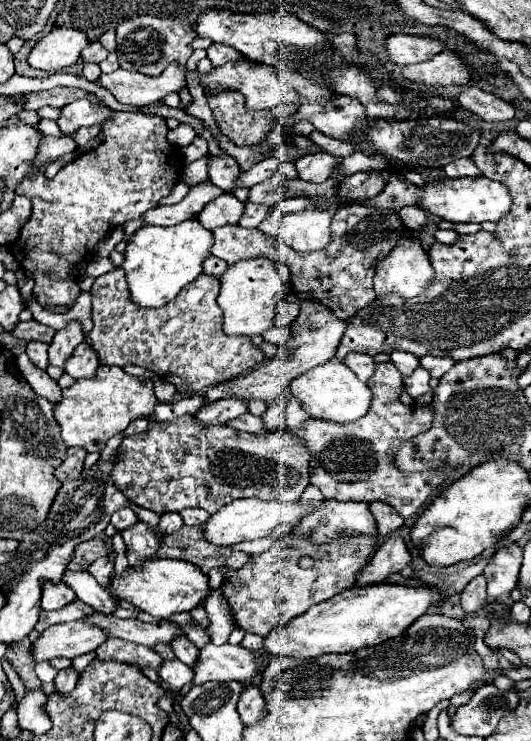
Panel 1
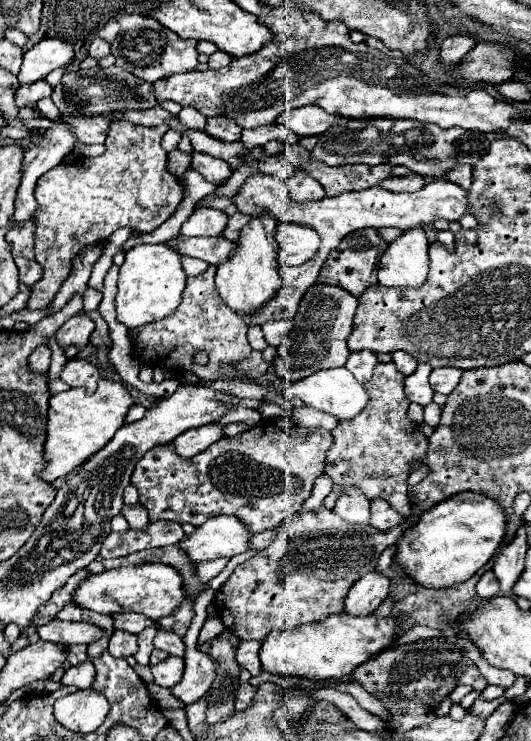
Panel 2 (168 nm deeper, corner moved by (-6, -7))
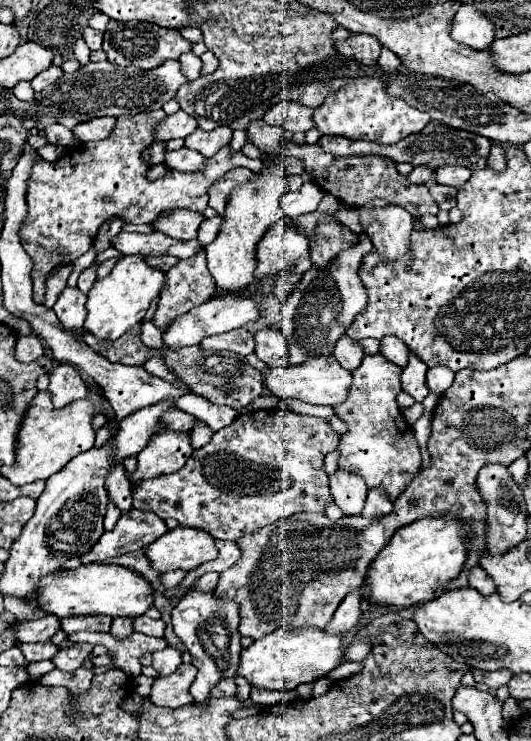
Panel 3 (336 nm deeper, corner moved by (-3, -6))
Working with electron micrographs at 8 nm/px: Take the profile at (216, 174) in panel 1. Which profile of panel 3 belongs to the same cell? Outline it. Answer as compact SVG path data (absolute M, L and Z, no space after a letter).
M181 147L179 151L167 151L163 163L169 169L177 169L177 171L199 171L205 163L205 157L193 149Z

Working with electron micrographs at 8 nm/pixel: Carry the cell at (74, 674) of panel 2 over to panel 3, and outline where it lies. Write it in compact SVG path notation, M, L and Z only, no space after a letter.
M73 643L71 647L61 649L51 661L53 661L55 667L61 669L61 671L75 671L75 669L79 669L79 667L83 665L83 661L89 657L91 649L93 649L93 647L87 645L87 643Z

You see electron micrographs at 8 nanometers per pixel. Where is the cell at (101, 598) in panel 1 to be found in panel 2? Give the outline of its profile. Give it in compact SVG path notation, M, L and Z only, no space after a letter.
M120 612L120 614L112 616L112 620L114 620L114 628L116 630L128 630L132 634L140 634L148 626L158 626L150 618L134 614L134 612Z

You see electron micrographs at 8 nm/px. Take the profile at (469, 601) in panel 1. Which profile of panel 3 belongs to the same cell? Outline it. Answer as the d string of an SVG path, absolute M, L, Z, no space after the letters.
M473 567L473 569L469 571L469 583L471 583L471 587L475 587L481 595L493 595L493 593L495 593L493 579L491 579L481 567Z

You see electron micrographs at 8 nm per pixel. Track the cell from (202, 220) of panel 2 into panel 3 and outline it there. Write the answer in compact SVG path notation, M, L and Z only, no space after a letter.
M175 209L171 215L159 217L153 223L153 231L161 231L173 239L181 239L181 241L189 241L197 237L197 229L203 221L201 213L195 211L187 211L187 209Z

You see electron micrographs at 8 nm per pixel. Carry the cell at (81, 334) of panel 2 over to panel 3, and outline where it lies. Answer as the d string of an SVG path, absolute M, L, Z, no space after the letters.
M65 287L59 295L53 311L65 329L81 329L85 321L85 301L87 297L77 287Z

